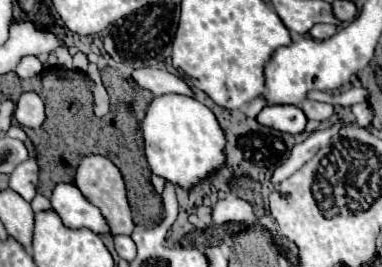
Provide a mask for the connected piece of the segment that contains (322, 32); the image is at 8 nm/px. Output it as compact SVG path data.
M314 25L314 29L310 29L310 35L314 39L330 39L332 35L336 35L336 27L334 25Z

